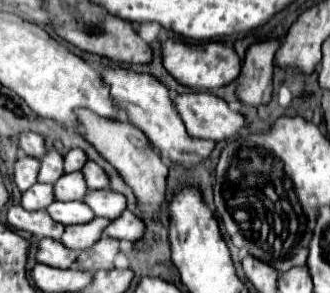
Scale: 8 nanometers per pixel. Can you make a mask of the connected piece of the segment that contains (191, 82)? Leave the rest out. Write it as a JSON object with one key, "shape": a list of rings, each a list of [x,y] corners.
{"shape":[[[168,39],[162,43],[162,59],[164,59],[166,71],[178,83],[182,83],[194,91],[212,91],[212,89],[224,87],[230,81],[234,81],[242,69],[240,57],[236,55],[234,47],[226,45],[226,43],[218,43],[218,41],[210,41],[202,47],[190,47],[190,45],[184,45],[180,41]]]}

